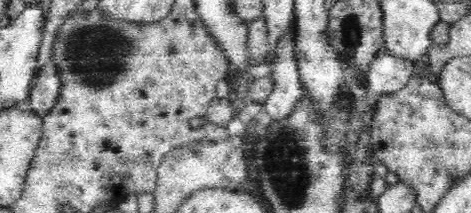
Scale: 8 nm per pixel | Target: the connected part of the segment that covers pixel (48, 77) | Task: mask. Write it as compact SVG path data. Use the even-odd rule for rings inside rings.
M41 65L29 91L28 103L31 111L37 112L41 117L46 116L59 99L59 87L59 72L55 65Z

